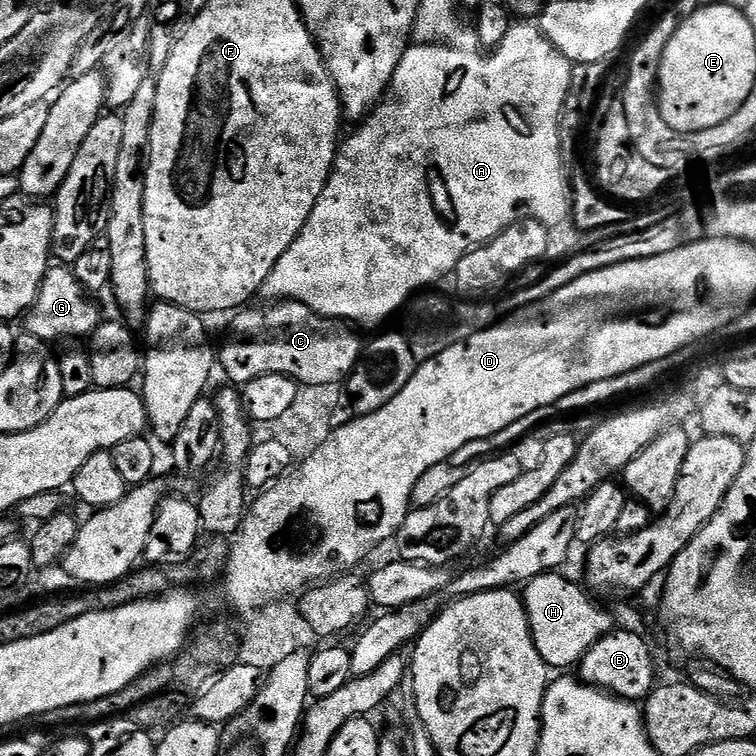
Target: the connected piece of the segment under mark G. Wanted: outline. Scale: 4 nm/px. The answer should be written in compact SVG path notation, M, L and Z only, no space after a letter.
M49 267L47 274L42 278L38 298L23 317L23 331L27 335L45 342L60 339L68 340L64 342L72 342L75 341L72 340L75 336L91 337L102 322L102 316L100 316L100 312L92 300L95 299L85 290L82 282L78 282L78 278L72 273L71 267Z

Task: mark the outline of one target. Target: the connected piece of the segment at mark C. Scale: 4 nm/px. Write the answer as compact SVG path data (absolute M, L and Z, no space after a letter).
M282 300L273 303L268 308L245 307L235 313L236 321L232 328L236 331L236 340L233 344L228 344L218 352L218 364L229 376L231 383L236 386L243 386L250 383L254 378L262 378L266 374L282 374L296 381L300 386L323 386L327 383L340 384L347 381L349 374L354 370L354 366L360 360L362 343L351 332L343 320L334 320L320 316L310 306L293 300Z

